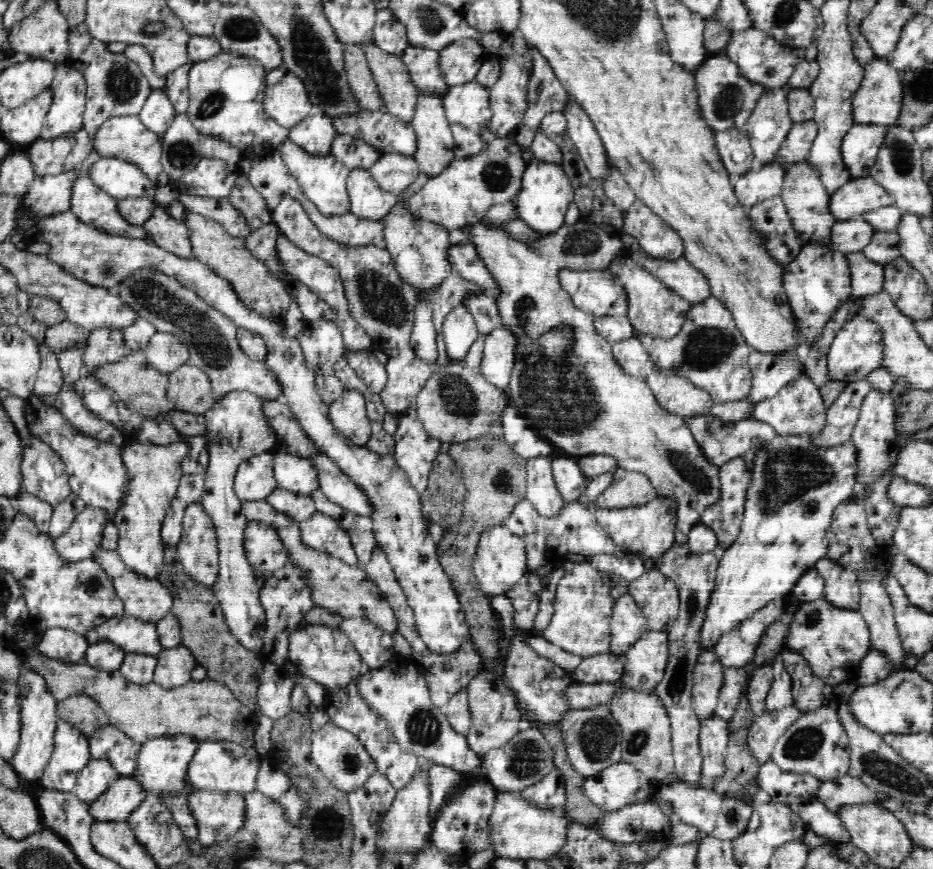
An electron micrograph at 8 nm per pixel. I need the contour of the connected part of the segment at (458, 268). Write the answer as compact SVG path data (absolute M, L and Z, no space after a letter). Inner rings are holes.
M472 243L456 244L456 246L450 244L446 248L446 261L448 261L452 272L482 285L488 292L492 291L498 296L496 287L492 284L492 279L489 278L488 272L484 270L484 265L476 258Z

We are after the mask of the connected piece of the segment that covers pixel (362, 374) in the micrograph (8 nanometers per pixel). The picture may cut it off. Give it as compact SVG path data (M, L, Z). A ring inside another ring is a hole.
M360 351L358 354L350 354L347 362L358 374L358 377L366 383L368 390L374 394L381 394L387 387L390 376L386 366L382 365L375 354L375 351Z

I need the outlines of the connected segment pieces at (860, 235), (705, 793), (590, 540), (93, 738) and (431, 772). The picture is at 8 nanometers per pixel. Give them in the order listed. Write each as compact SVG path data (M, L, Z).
M862 218L837 221L831 228L828 242L838 252L848 254L860 252L870 244L873 228Z
M675 767L664 777L650 778L646 785L646 800L663 811L669 810L683 824L696 827L696 832L707 832L720 840L736 837L738 832L747 830L749 819L753 813L746 804L725 800L720 793L701 788L697 783L688 781Z
M522 499L502 522L510 532L524 540L527 550L527 567L529 571L538 571L540 567L548 566L568 554L583 554L594 556L598 553L611 554L608 535L596 522L595 511L579 501L563 503L556 514L546 516L540 514L532 502Z
M111 724L87 736L92 759L106 758L121 776L132 775L133 757L140 745Z
M427 763L425 770L425 784L429 791L428 819L429 825L434 826L448 804L470 786L473 778L436 763Z

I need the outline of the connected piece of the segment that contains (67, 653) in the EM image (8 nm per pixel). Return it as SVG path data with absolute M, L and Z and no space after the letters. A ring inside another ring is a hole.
M49 628L41 632L42 638L38 643L40 650L50 658L69 658L81 662L88 648L84 635L63 628Z

